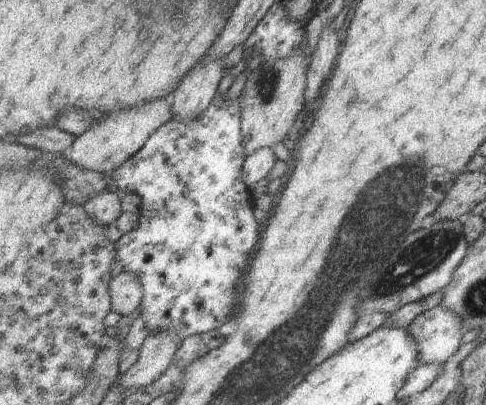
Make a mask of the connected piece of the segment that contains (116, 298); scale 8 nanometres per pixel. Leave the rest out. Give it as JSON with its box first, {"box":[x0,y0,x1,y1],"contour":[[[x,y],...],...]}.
{"box":[111,270,144,316],"contour":[[[123,270],[111,280],[112,310],[127,316],[142,306],[144,286],[141,279],[133,273]]]}

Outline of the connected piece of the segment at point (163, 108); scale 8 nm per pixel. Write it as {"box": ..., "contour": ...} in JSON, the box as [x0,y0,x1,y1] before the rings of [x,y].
{"box":[65,98,173,173],"contour":[[[157,98],[153,102],[143,104],[141,108],[117,110],[106,120],[99,121],[93,130],[76,137],[73,145],[65,152],[66,159],[85,170],[113,173],[145,146],[155,130],[159,130],[159,126],[171,120],[173,120],[173,107],[170,99]]]}

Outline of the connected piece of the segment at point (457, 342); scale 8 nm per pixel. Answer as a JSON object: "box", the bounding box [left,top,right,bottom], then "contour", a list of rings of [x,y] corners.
{"box":[407,304,465,365],"contour":[[[441,304],[415,318],[407,330],[419,344],[421,365],[443,365],[449,360],[462,346],[465,326],[461,316]]]}

